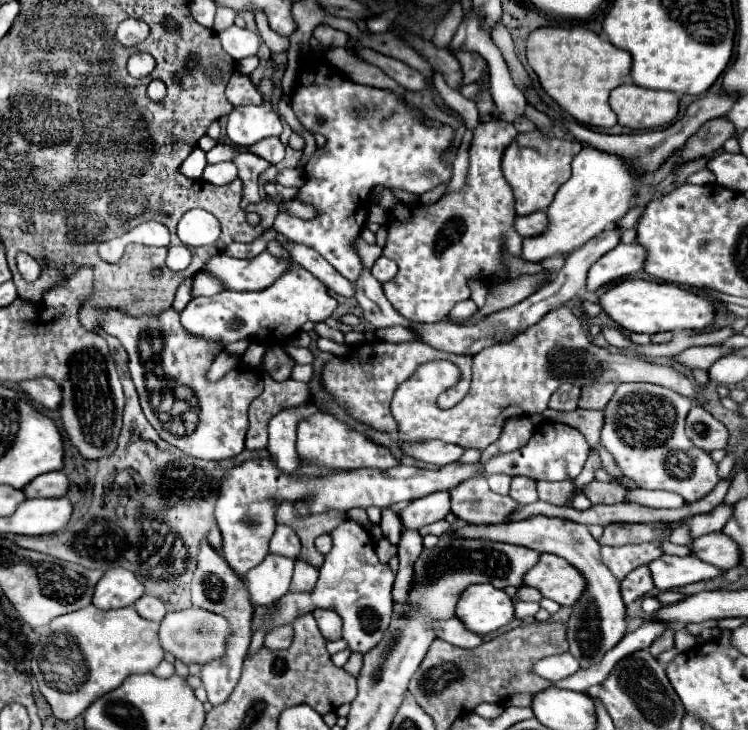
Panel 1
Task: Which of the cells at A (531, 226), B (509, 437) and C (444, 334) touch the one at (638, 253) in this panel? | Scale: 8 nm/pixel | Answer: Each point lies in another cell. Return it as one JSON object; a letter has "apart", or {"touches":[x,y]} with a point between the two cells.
{"A":"apart","B":"apart","C":{"touches":[596,261]}}

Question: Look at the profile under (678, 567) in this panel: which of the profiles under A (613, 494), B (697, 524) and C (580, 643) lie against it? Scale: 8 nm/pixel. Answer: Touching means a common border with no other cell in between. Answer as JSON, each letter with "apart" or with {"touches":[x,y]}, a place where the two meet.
{"A":"apart","B":"apart","C":"apart"}

